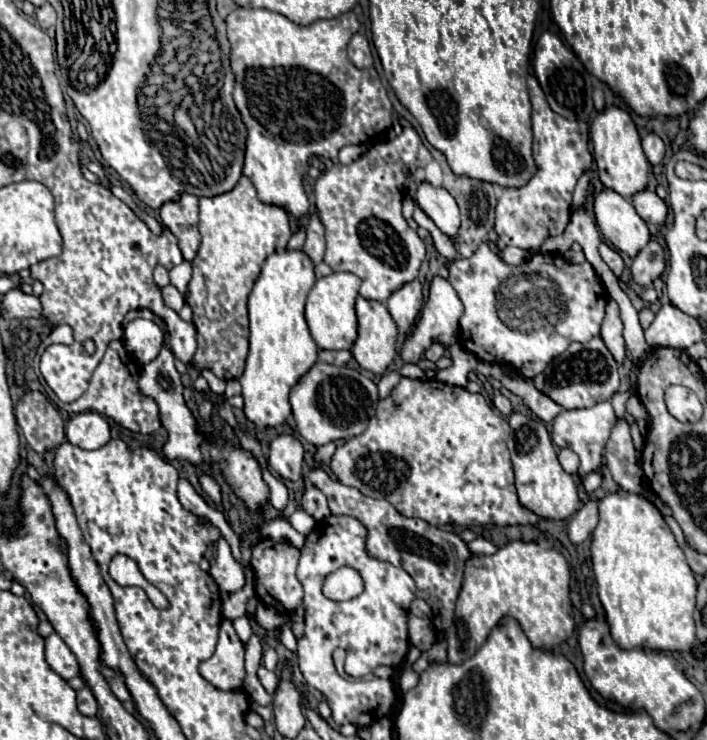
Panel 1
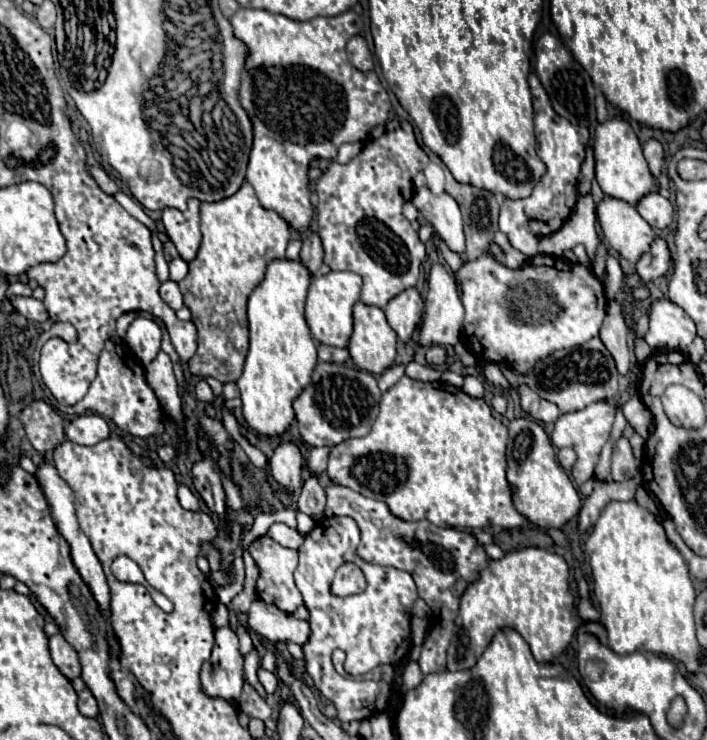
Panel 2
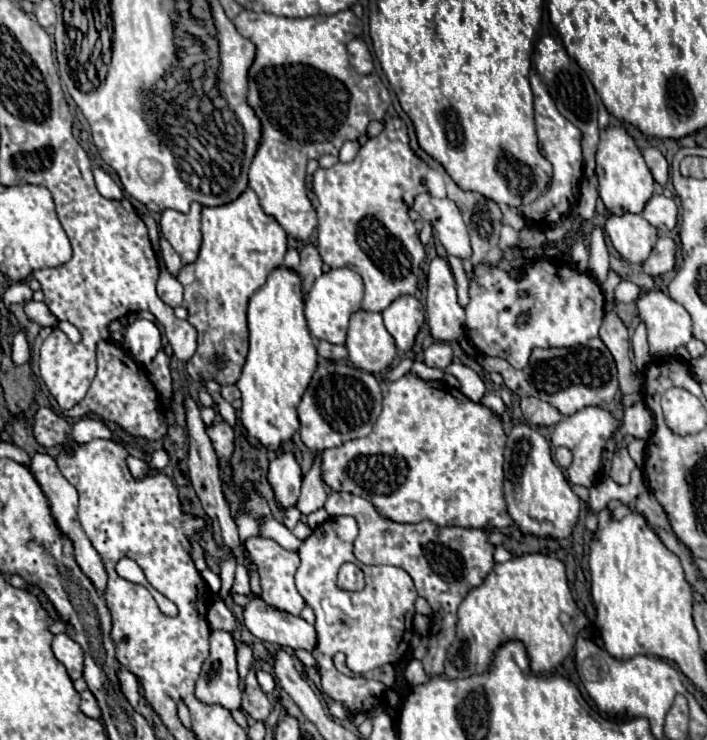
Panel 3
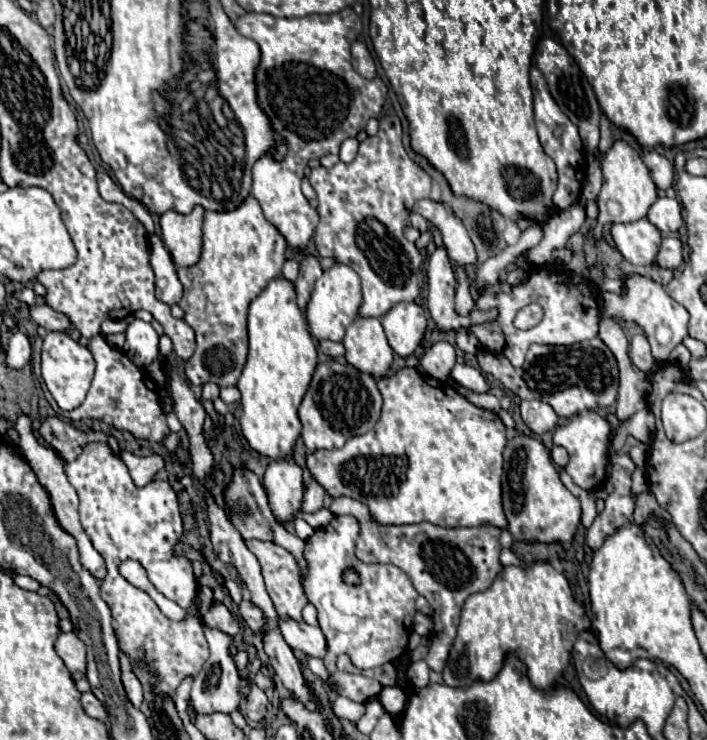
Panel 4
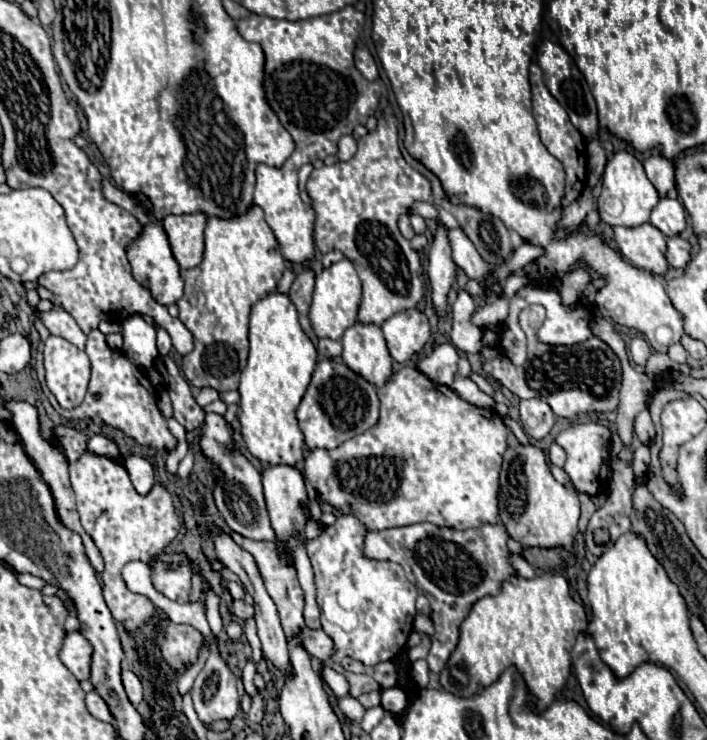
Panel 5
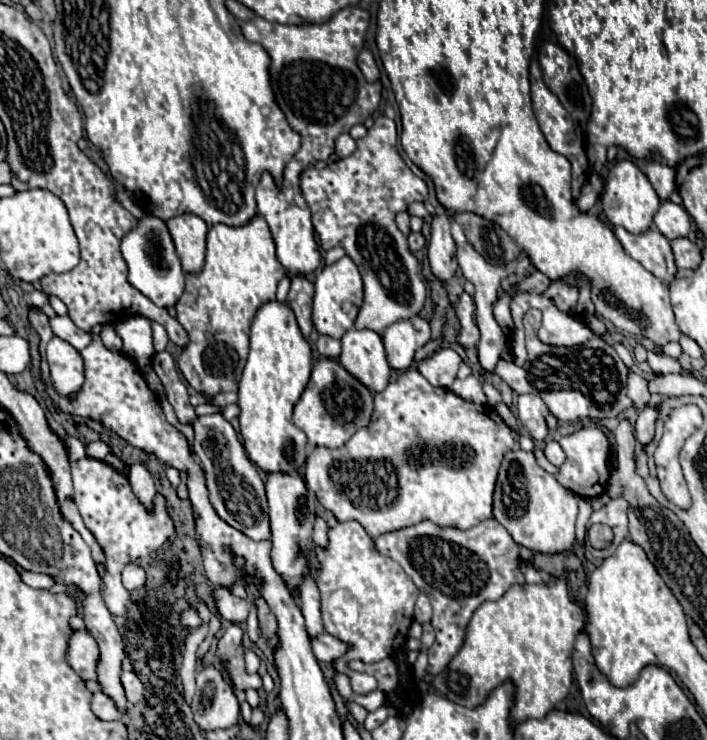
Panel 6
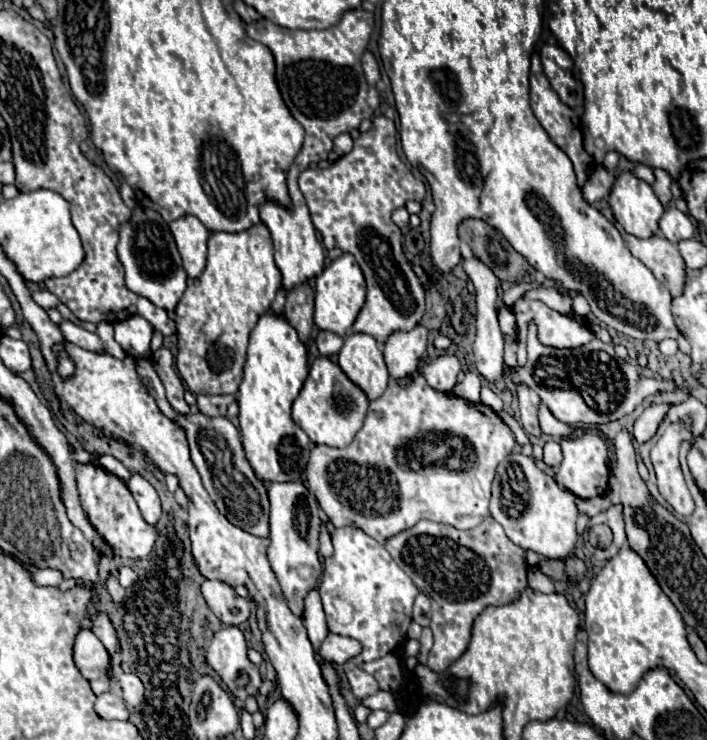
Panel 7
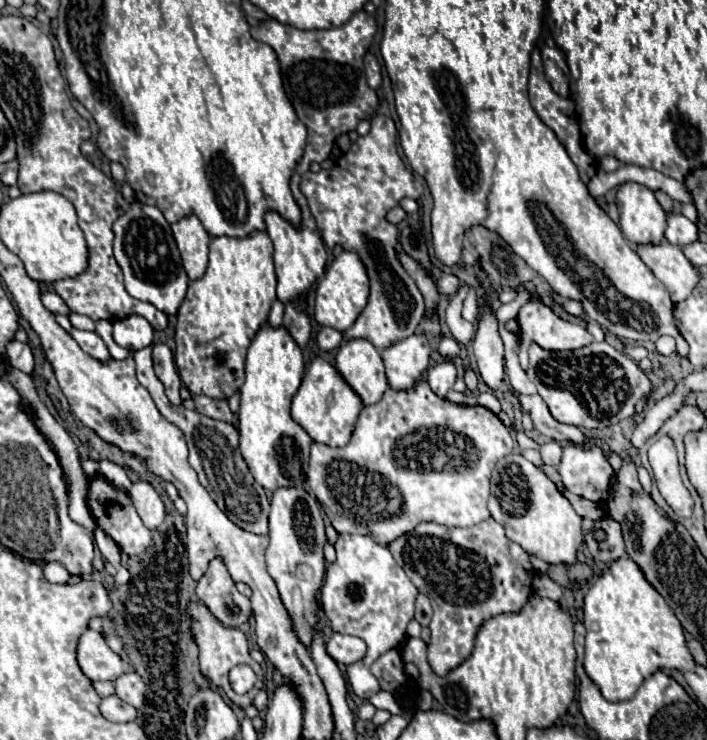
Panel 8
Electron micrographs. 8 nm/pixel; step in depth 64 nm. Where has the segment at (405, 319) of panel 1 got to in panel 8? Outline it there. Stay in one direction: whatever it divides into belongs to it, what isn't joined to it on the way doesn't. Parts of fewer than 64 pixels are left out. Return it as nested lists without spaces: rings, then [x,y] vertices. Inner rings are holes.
[[[412,334],[408,340],[398,340],[396,344],[382,350],[382,360],[386,366],[388,384],[394,390],[412,388],[416,380],[428,370],[430,364],[430,344],[424,334]]]

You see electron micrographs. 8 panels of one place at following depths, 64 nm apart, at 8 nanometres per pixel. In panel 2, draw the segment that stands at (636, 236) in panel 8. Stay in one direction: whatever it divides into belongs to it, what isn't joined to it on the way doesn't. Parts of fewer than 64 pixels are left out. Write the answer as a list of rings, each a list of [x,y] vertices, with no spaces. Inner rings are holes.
[[[614,116],[602,124],[596,124],[592,148],[594,148],[594,160],[596,160],[596,180],[606,196],[614,196],[636,206],[636,202],[652,190],[654,176],[642,154],[638,136],[628,124],[628,120],[624,120],[622,116]]]

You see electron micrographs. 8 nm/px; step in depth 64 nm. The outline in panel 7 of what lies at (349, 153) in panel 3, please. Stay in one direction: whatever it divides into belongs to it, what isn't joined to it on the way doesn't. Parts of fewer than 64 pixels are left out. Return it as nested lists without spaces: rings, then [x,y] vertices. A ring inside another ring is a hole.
[[[340,134],[340,136],[336,136],[334,138],[334,152],[338,154],[338,156],[344,156],[344,154],[348,154],[350,150],[352,150],[352,138],[350,138],[350,134]]]

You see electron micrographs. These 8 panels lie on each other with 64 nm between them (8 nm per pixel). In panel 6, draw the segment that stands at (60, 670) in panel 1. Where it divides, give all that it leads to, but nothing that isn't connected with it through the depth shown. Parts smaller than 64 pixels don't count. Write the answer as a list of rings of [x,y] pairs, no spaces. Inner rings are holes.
[[[86,630],[74,632],[70,636],[66,660],[82,680],[94,680],[96,678],[98,646],[96,646],[94,638]]]

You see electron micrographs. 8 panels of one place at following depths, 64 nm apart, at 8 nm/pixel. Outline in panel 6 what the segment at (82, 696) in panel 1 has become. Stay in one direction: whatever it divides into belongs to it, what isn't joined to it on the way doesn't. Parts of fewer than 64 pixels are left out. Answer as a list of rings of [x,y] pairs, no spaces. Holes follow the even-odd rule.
[[[96,692],[92,694],[92,712],[100,718],[100,720],[120,720],[122,714],[118,712],[118,708],[114,706],[114,702],[102,694],[102,692]]]

